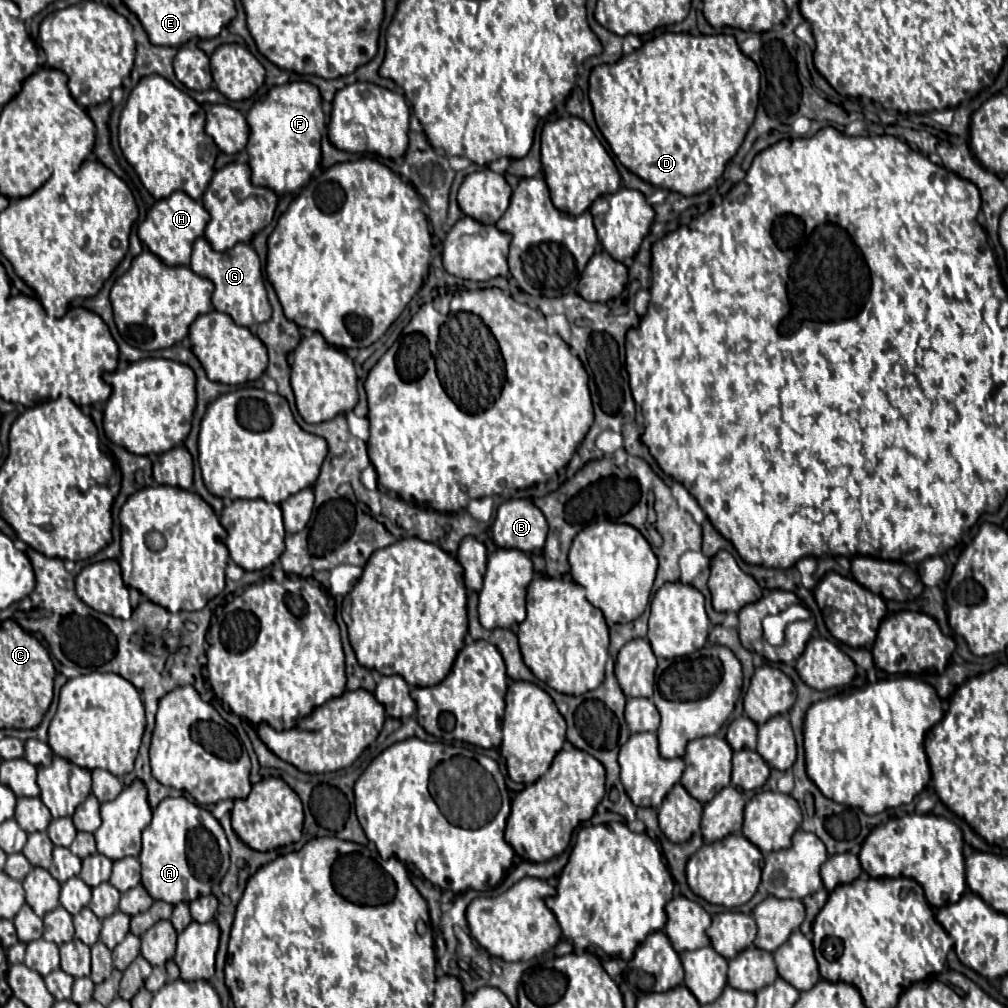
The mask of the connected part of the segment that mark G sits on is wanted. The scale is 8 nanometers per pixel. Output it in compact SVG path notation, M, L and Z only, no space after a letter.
M198 238L198 242L194 242L190 268L196 274L212 280L212 284L214 284L214 294L212 294L214 308L218 312L230 314L238 326L250 328L250 326L262 324L270 318L272 308L270 308L266 288L264 288L264 280L262 280L260 258L250 244L238 244L226 252L216 252L208 244L206 238Z

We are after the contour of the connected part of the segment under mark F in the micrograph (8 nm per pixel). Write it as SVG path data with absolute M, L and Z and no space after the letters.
M302 80L288 82L288 84L282 84L282 86L274 86L274 88L270 88L270 92L264 100L254 102L246 120L248 120L248 126L250 126L250 138L248 138L246 152L250 156L248 164L250 164L250 170L252 170L250 178L252 178L254 186L266 186L266 188L274 190L276 194L286 192L286 190L292 192L292 190L302 188L310 180L314 168L320 162L320 140L322 140L322 134L326 130L320 90L314 84L302 82Z

